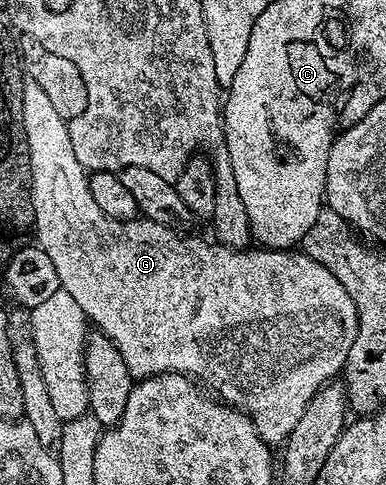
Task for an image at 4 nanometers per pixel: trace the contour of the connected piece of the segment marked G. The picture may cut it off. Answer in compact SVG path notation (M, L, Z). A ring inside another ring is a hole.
M26 81L22 84L22 120L24 133L30 150L30 164L32 165L32 201L34 202L34 225L32 234L35 235L37 246L52 257L52 265L56 265L56 277L61 290L72 293L76 305L88 317L96 315L102 323L103 332L110 336L114 344L121 349L124 361L128 365L131 376L149 377L151 375L165 375L167 373L194 373L197 367L207 367L210 371L223 371L230 379L235 379L242 387L247 387L252 394L258 395L259 417L261 428L267 436L272 435L279 441L290 438L292 429L296 429L296 421L304 413L304 409L314 399L315 393L327 383L337 380L343 374L348 353L352 353L352 345L358 336L358 310L347 293L344 285L340 285L337 274L315 259L299 257L294 259L295 252L287 249L275 251L273 249L239 249L227 247L224 243L206 239L193 239L190 235L181 235L165 222L145 217L131 217L129 219L113 219L100 209L96 197L90 192L90 181L85 167L76 161L74 146L70 143L70 128L67 120L52 109L52 101L44 89L40 89L37 81Z

